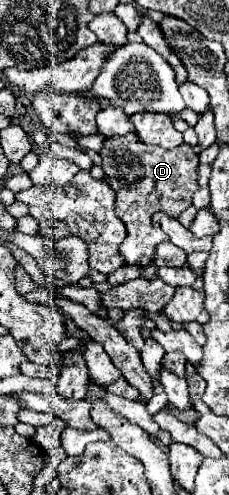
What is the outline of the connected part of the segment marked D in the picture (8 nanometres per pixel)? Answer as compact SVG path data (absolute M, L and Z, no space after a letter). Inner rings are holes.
M129 132L127 136L105 138L101 148L101 160L101 168L105 170L105 182L117 194L115 212L127 228L127 238L119 246L121 256L127 264L141 264L141 276L153 278L157 274L157 268L151 264L155 246L169 238L157 224L151 222L151 216L155 212L167 212L167 216L177 218L185 208L191 206L191 196L197 190L199 158L189 144L165 150L159 146L147 146L139 140L135 132ZM137 172L141 172L141 176L135 176Z

